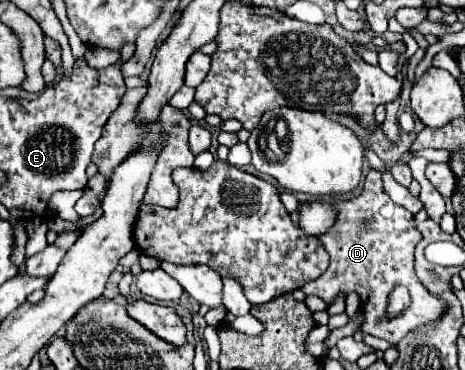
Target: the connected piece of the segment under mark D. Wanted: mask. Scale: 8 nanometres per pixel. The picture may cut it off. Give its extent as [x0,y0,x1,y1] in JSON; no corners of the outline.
[301,170,447,344]

